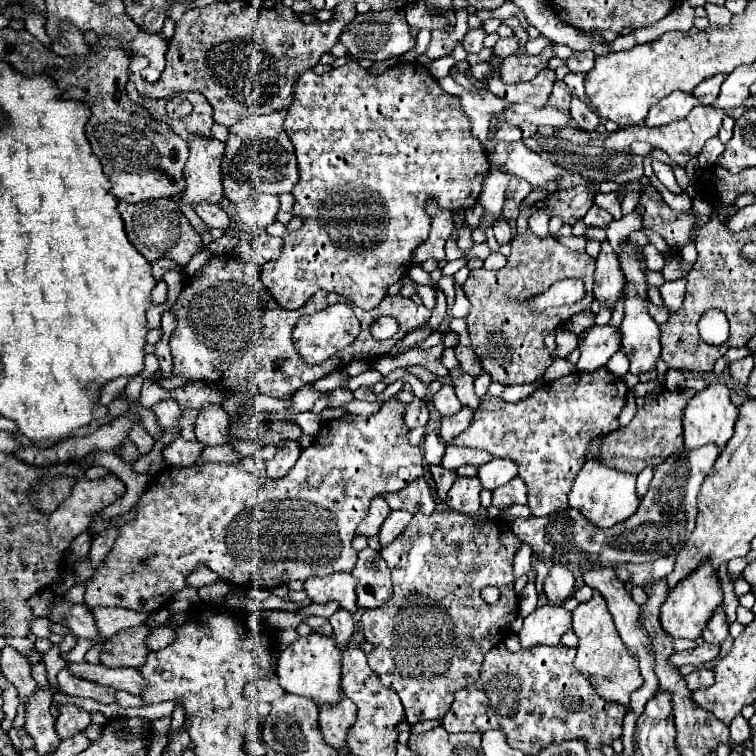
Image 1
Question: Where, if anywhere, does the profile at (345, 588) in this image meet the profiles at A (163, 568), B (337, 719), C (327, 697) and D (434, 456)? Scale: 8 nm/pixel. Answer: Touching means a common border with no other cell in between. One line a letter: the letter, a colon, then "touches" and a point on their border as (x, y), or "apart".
A: touches (327, 574)
B: apart
C: apart
D: apart

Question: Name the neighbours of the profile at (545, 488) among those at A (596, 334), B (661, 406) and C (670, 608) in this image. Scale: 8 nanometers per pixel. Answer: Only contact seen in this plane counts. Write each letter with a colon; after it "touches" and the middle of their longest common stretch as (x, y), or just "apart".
A: touches (591, 371)
B: touches (612, 431)
C: apart

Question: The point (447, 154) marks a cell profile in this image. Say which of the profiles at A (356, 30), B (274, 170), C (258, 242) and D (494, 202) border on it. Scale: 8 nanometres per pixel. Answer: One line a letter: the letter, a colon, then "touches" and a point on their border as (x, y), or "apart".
A: touches (356, 59)
B: touches (293, 149)
C: touches (280, 251)
D: touches (482, 184)

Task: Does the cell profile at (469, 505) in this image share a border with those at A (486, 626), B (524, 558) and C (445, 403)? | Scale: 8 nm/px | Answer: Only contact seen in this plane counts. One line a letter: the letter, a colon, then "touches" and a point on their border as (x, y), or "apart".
A: touches (463, 513)
B: apart
C: apart

